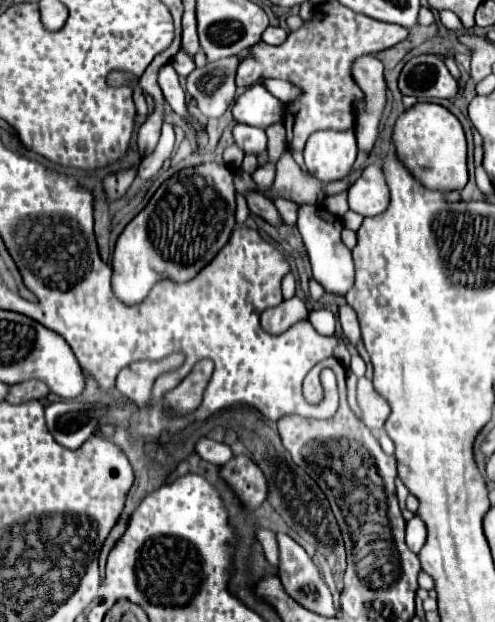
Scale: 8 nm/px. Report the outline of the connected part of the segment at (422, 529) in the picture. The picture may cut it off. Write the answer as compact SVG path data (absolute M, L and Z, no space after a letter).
M414 516L412 520L406 522L406 544L414 554L418 554L424 542L426 542L426 526L418 516Z

